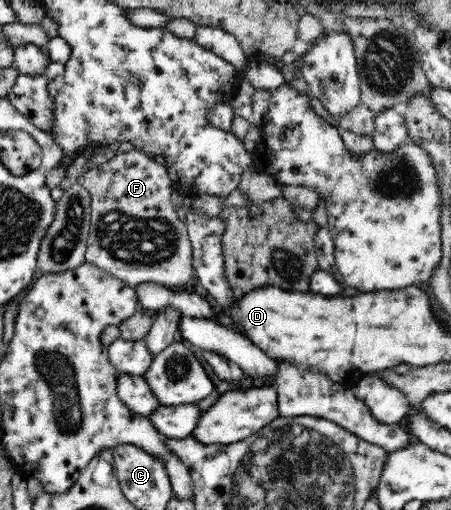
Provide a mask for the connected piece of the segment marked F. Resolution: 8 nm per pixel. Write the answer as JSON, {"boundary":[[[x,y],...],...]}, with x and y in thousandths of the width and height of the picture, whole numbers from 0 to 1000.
{"boundary":[[[310,296],[259,300],[246,314],[206,327],[169,357],[197,375],[202,386],[200,453],[188,506],[193,514],[235,529],[255,545],[302,563],[313,555],[348,555],[404,567],[430,551],[428,492],[412,437],[390,420],[375,394],[388,367],[366,324],[330,312]]]}

